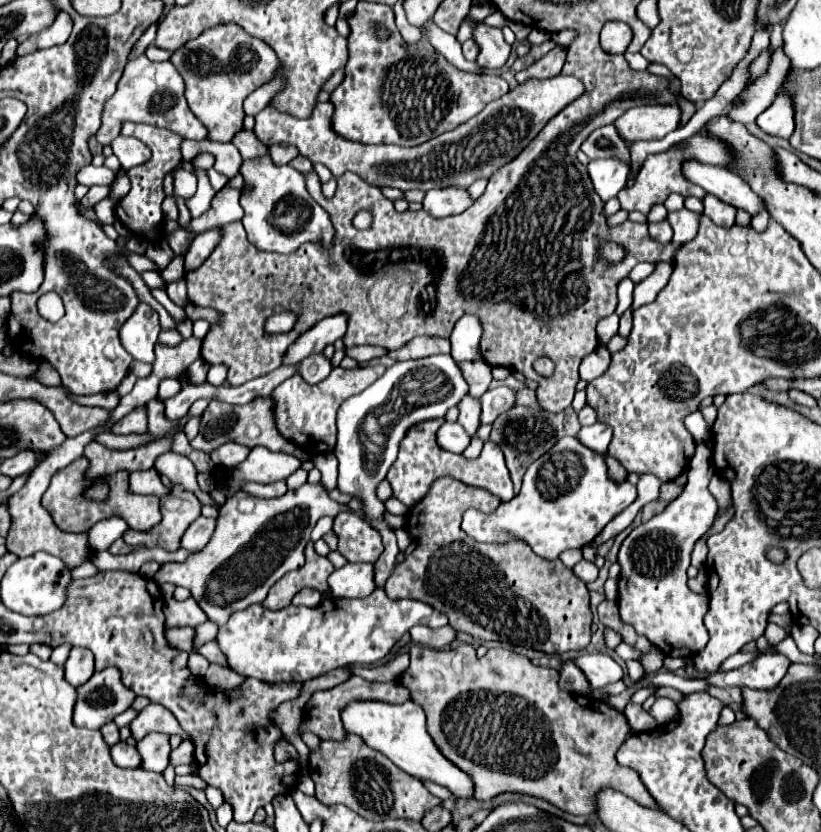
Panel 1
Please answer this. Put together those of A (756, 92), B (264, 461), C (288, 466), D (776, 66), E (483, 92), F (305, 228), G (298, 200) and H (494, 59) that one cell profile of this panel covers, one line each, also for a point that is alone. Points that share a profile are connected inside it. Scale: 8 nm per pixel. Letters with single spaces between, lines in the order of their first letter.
A D
B C
E
F G
H

